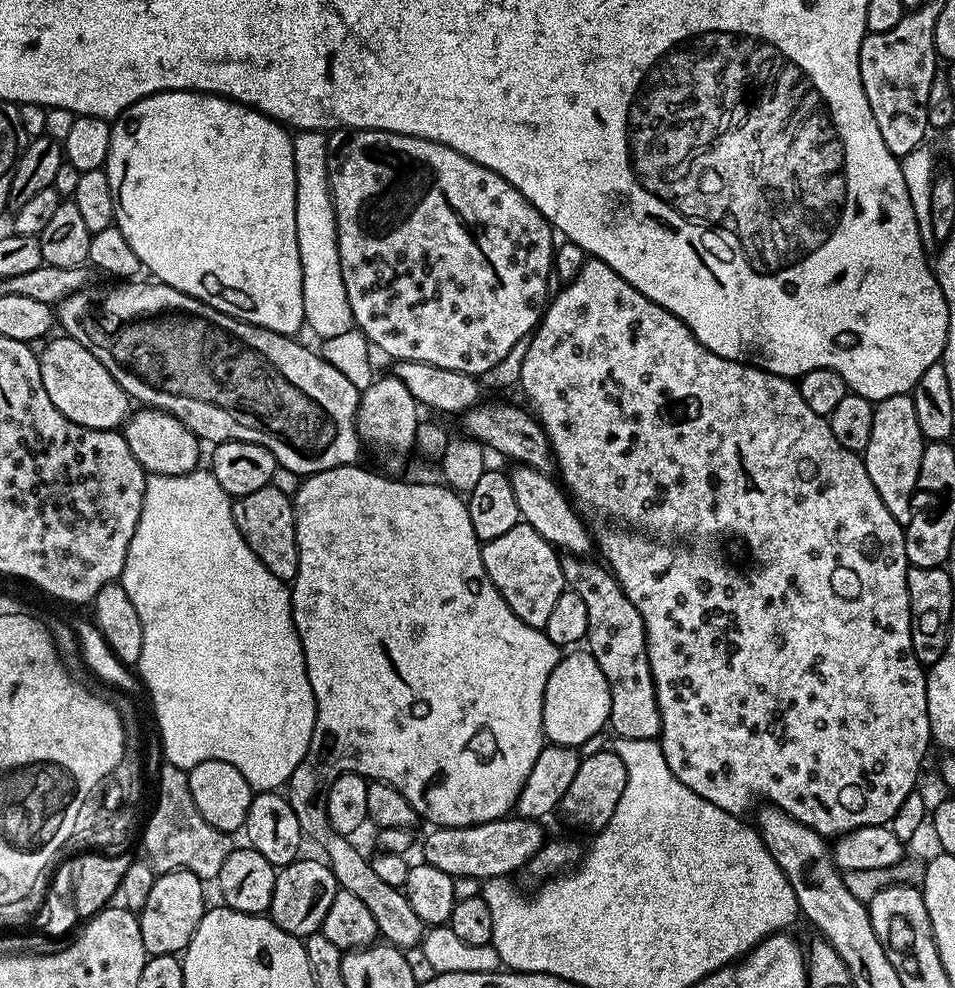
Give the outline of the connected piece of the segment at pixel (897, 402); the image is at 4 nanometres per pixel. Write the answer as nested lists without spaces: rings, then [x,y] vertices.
[[[911,395],[891,396],[875,405],[874,426],[870,426],[870,442],[862,459],[866,474],[870,474],[870,482],[874,482],[874,490],[878,490],[886,510],[903,525],[912,517],[912,498],[916,494],[918,466],[922,466],[925,443],[922,430],[918,430],[918,414],[914,411]]]

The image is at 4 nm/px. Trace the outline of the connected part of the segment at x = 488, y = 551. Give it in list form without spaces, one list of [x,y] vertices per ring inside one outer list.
[[[521,522],[510,526],[510,530],[498,538],[483,541],[480,553],[490,582],[494,582],[510,610],[514,610],[522,622],[543,630],[558,598],[566,591],[557,549],[546,542],[534,526]]]

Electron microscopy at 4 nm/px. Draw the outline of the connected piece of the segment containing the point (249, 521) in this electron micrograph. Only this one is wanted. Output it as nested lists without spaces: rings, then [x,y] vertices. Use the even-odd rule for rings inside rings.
[[[269,486],[262,490],[254,490],[254,494],[246,494],[233,499],[232,513],[234,522],[246,538],[246,546],[254,550],[254,554],[274,574],[274,578],[291,582],[298,574],[298,542],[296,541],[296,509],[293,497]]]

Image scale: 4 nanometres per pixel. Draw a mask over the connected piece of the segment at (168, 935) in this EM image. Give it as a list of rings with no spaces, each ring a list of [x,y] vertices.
[[[179,868],[177,872],[161,872],[156,877],[154,886],[150,886],[150,895],[146,906],[138,914],[142,930],[142,946],[146,946],[149,957],[176,956],[188,947],[198,922],[202,922],[206,911],[204,904],[205,881],[199,880],[190,870]]]

